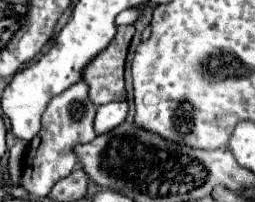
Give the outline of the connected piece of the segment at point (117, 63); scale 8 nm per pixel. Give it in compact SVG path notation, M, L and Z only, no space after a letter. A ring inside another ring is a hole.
M120 25L112 43L100 51L82 71L88 85L88 97L98 107L112 101L124 101L124 61L134 35L134 25Z

